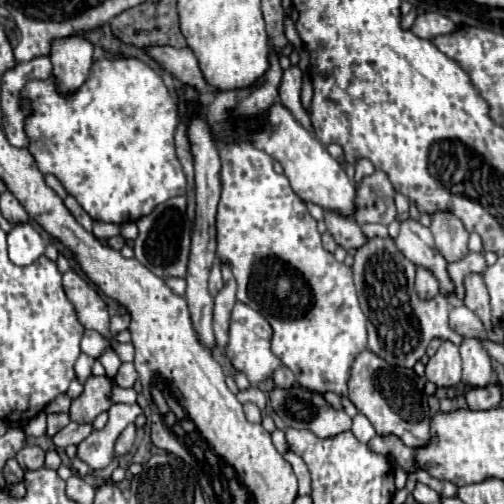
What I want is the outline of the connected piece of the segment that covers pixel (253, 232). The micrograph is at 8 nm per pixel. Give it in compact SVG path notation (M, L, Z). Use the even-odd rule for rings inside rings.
M238 140L230 144L230 148L220 148L220 160L222 198L216 214L218 256L234 272L234 278L238 282L238 300L264 314L264 318L270 322L274 330L272 352L282 360L284 366L294 372L296 382L302 388L318 394L334 392L340 398L348 396L352 362L362 350L368 348L366 316L362 314L356 298L352 270L346 264L338 262L334 254L324 250L316 220L308 214L306 202L294 194L284 174L274 172L272 158L266 152L254 148L246 140ZM280 278L292 284L292 288L286 292L286 300L280 300L276 294Z

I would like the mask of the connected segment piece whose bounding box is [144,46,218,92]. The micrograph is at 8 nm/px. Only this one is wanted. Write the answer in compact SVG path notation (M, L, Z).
M146 46L144 50L152 60L160 64L160 68L170 72L178 82L190 84L198 88L198 92L218 92L204 80L200 66L196 62L196 56L190 48L178 50L172 46Z

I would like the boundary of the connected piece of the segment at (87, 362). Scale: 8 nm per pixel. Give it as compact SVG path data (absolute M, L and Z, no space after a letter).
M80 354L80 358L76 360L74 372L76 372L76 378L80 384L84 384L92 376L92 364L94 364L94 358L90 358L86 354Z

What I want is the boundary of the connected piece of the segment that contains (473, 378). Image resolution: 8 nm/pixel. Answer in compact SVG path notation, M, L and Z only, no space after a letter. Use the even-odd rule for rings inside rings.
M464 338L462 354L462 380L472 388L486 388L492 378L492 364L486 350L474 338Z

